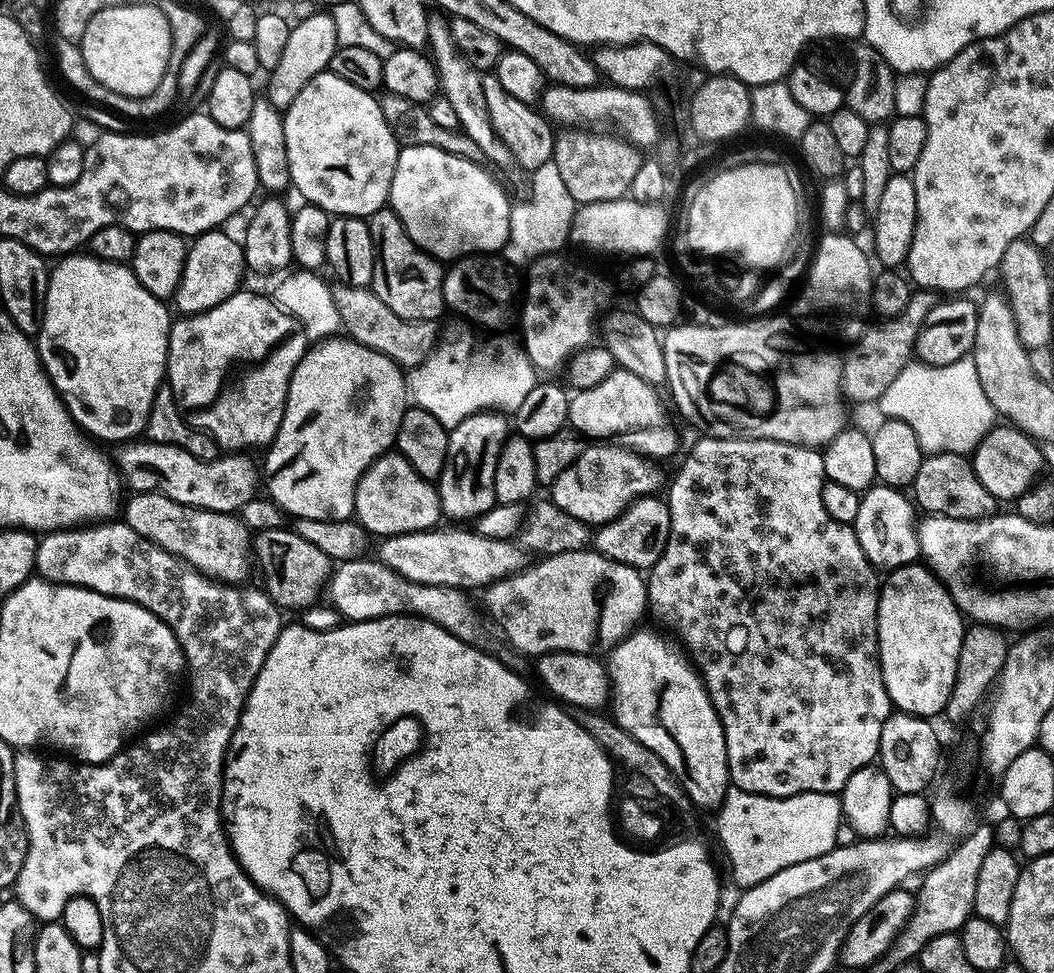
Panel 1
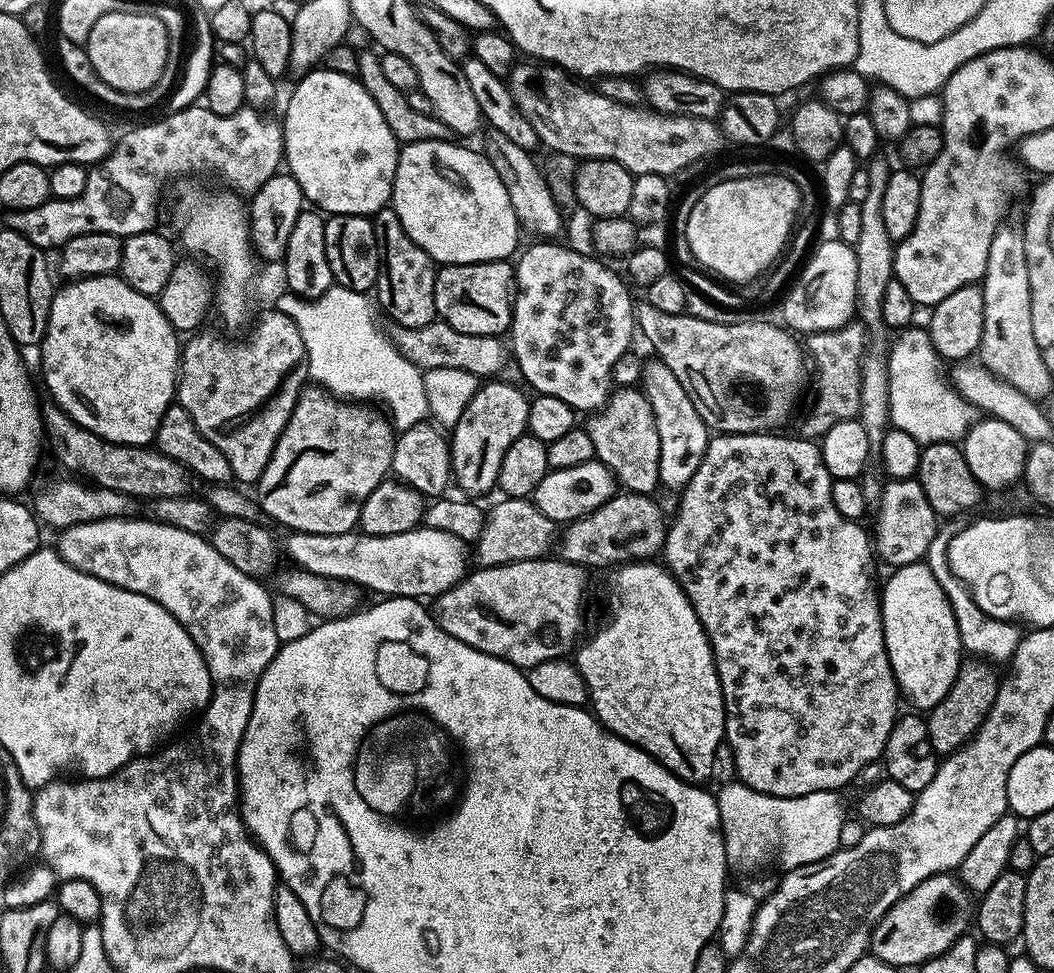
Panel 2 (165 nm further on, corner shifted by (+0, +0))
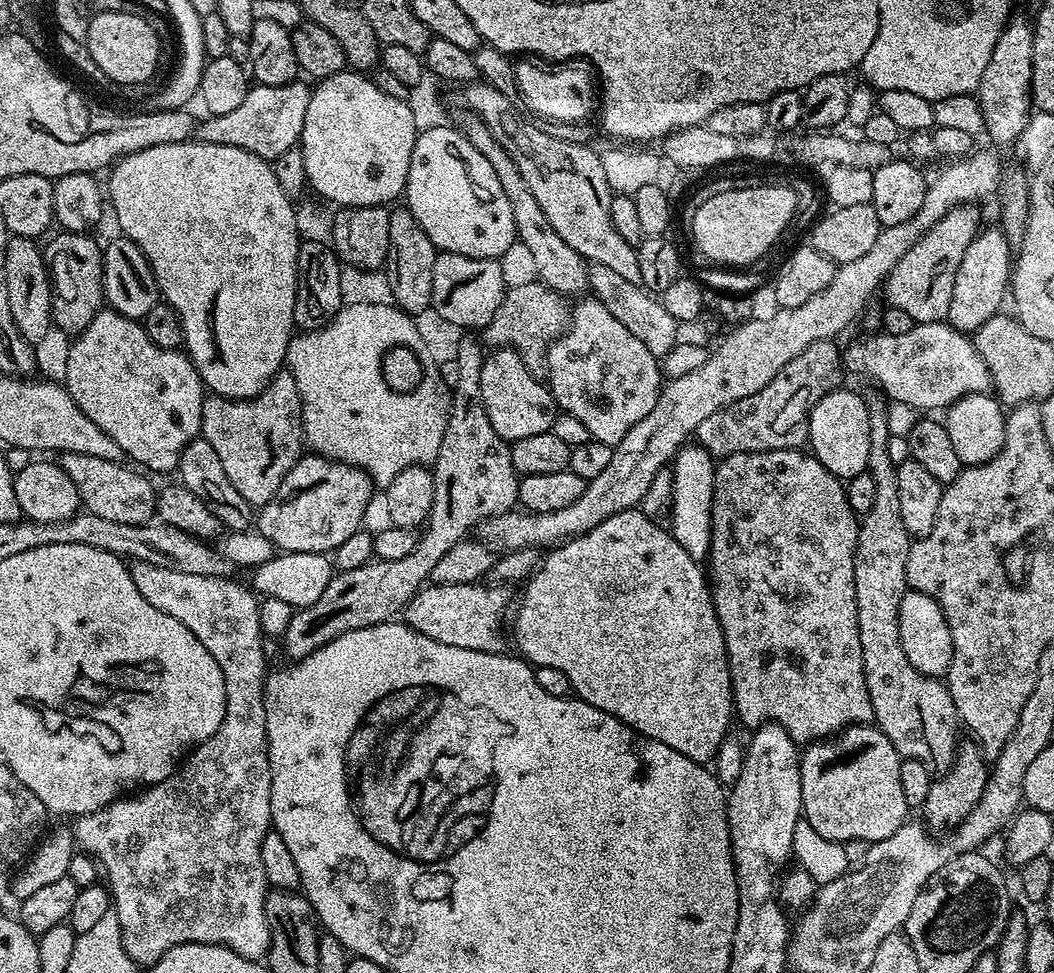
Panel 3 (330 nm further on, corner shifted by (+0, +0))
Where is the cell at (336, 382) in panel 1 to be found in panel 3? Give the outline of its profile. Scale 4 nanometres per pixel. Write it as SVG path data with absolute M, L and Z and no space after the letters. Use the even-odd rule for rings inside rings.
M315 454L301 455L295 466L282 478L278 494L259 509L255 531L270 540L280 552L331 553L346 538L361 531L368 503L372 500L372 477L350 464L327 460Z

